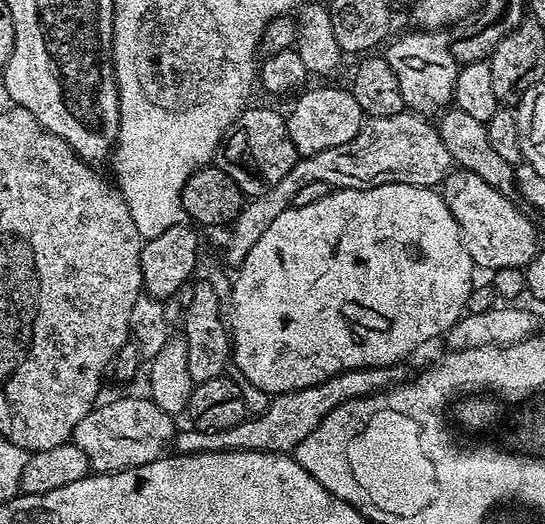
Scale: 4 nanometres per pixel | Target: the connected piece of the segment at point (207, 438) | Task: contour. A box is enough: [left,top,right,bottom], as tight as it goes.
[174,364,404,454]

